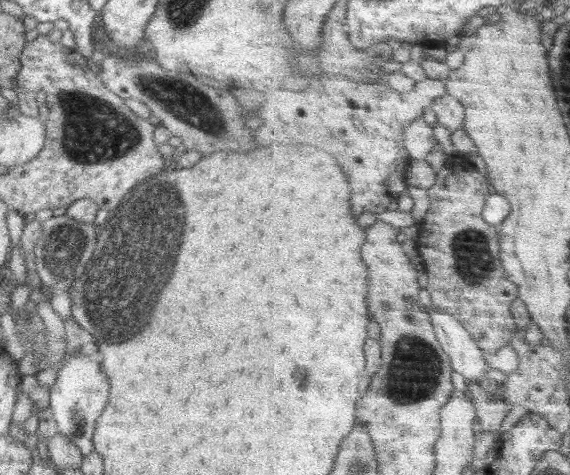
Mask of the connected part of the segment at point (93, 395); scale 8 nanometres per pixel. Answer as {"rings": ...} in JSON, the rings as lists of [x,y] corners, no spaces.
{"rings":[[[81,352],[68,354],[68,356],[69,359],[63,362],[57,371],[55,383],[50,386],[51,403],[49,405],[58,426],[58,432],[73,441],[85,457],[93,451],[96,444],[96,420],[108,403],[110,385],[105,373],[101,371],[99,361],[93,362],[89,360],[87,354]]]}

